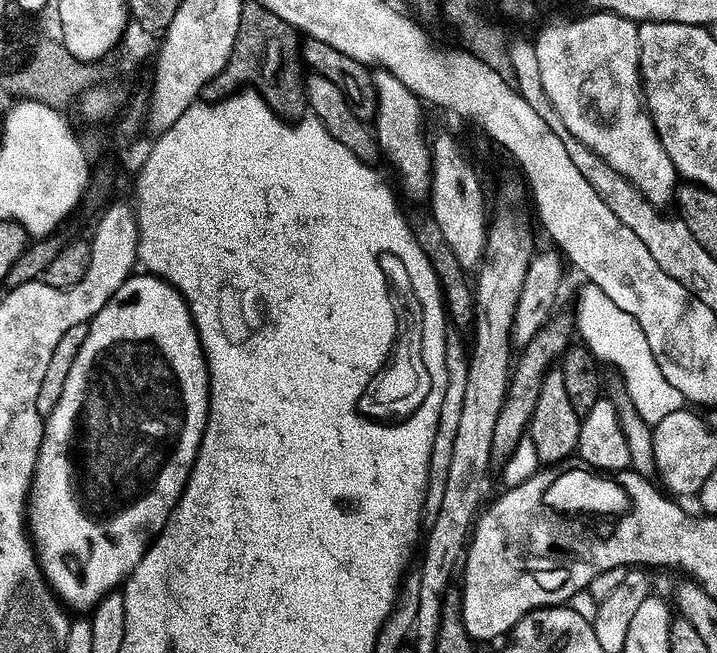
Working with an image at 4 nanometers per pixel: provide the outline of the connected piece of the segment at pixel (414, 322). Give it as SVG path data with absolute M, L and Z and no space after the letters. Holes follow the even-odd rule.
M412 302L410 306L400 308L404 310L394 310L395 325L398 326L394 346L388 350L388 357L382 363L380 373L366 386L361 402L361 407L366 412L385 416L389 422L407 419L407 416L416 413L419 407L424 407L433 392L430 386L430 362L426 359L432 319L426 314L427 309L422 302ZM392 404L404 405L401 408L392 408Z

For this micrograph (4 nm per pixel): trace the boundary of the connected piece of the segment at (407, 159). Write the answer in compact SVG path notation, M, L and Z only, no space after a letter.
M377 69L373 73L373 80L379 96L379 110L374 122L377 143L400 174L407 194L425 201L432 192L433 154L432 142L430 136L428 140L424 126L423 101L389 71Z

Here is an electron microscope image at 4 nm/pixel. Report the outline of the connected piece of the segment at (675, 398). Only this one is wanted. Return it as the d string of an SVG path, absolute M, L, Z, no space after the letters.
M597 290L592 294L593 296L579 297L578 336L580 334L584 339L581 341L596 355L597 360L605 365L613 364L620 371L620 376L628 387L625 388L626 394L634 402L641 418L648 424L655 425L672 412L683 409L685 398L663 377L642 326L630 314L620 310L606 294Z

